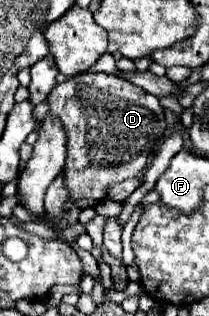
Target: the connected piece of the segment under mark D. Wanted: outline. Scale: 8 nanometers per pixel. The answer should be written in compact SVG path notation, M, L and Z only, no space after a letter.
M108 73L74 75L68 81L58 83L46 101L48 101L50 113L62 121L64 133L68 137L68 145L66 145L68 157L66 157L62 175L64 175L64 185L70 191L68 201L72 203L82 199L104 201L108 197L110 185L122 183L128 177L138 177L148 167L166 131L164 107L160 105L158 97L146 93L140 87L134 87L134 83L124 81L118 75L108 75Z

